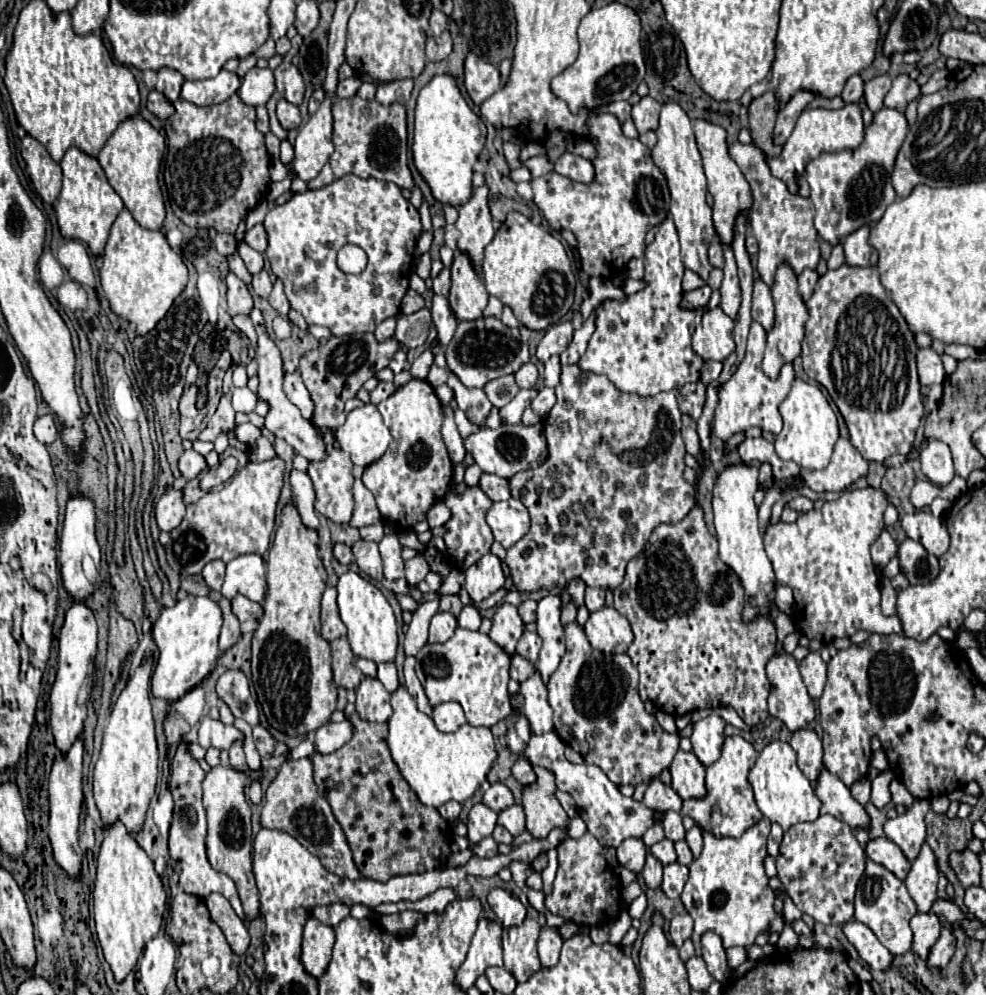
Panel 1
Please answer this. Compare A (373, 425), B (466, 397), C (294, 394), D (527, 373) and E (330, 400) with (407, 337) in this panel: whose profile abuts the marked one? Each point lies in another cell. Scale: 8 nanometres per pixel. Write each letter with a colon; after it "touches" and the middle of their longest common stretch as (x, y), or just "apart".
A: apart
B: apart
C: apart
D: apart
E: touches (398, 341)

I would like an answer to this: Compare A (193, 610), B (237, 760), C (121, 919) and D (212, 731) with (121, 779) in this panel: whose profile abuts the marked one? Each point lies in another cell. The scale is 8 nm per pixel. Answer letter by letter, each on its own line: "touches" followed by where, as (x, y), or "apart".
A: touches (150, 679)
B: apart
C: touches (125, 828)
D: apart

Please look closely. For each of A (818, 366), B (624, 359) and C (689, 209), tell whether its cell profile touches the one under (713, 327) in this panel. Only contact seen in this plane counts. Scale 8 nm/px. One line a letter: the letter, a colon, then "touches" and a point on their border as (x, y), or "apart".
A: apart
B: touches (691, 339)
C: apart

